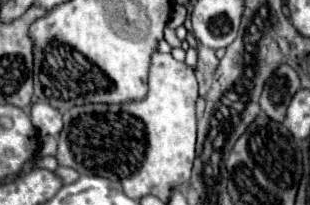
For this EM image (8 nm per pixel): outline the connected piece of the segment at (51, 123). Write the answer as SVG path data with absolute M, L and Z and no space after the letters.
M33 103L31 107L31 121L35 125L35 129L39 131L39 135L53 135L57 137L59 131L63 129L63 119L61 113L55 111L51 105L47 103Z

